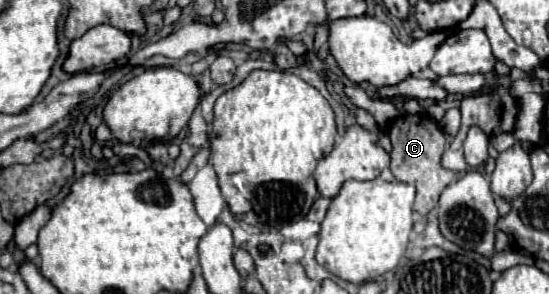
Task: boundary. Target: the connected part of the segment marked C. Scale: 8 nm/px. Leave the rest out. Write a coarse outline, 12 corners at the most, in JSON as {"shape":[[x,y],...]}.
{"shape":[[426,115],[390,123],[398,181],[416,187],[428,215],[454,171],[440,165],[446,139]]}

